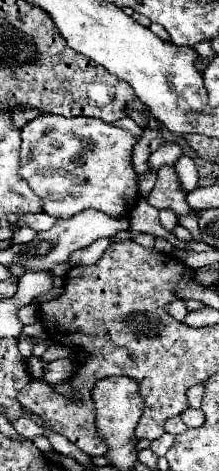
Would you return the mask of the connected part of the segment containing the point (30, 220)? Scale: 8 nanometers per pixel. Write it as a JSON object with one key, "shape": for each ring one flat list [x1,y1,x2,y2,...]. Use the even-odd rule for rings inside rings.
{"shape":[[45,212,39,214,25,214,19,218,17,228,33,228,33,230,49,230,53,224,57,222,57,218,47,216]]}

